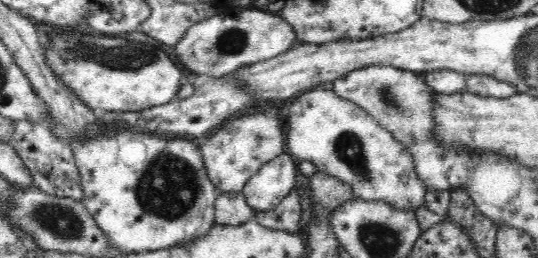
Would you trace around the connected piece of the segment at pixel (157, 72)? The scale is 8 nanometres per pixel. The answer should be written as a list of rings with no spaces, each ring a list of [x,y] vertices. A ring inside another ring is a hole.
[[[84,24],[80,27],[51,27],[47,34],[48,47],[43,51],[46,63],[66,88],[70,88],[78,100],[95,109],[113,112],[135,112],[164,105],[176,99],[184,76],[170,61],[168,53],[158,44],[138,43],[124,39],[124,35],[90,35],[93,28]]]

